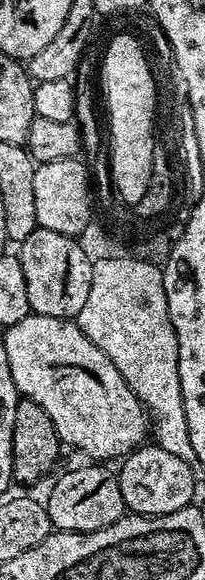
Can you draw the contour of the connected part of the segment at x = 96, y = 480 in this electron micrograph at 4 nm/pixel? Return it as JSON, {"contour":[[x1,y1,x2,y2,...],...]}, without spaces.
{"contour":[[84,463,81,469,72,469,64,473,52,485,46,496,48,514,53,526,65,533,93,533,110,527,126,510,122,499,122,487,119,476,108,470,104,463]]}

